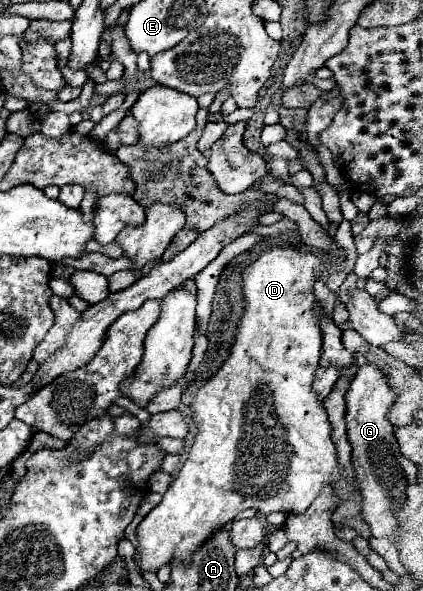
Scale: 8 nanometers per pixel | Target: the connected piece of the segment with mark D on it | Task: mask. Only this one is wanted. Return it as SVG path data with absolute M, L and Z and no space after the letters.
M274 244L274 246L268 246L266 252L260 254L260 258L252 264L248 264L242 272L242 288L244 288L244 298L246 298L246 310L244 310L244 316L240 318L240 324L238 324L238 332L236 332L236 342L230 350L230 358L222 364L222 368L216 372L216 376L212 376L194 396L194 402L192 402L192 410L194 410L194 422L198 424L198 434L194 438L194 444L188 452L188 458L186 462L182 464L180 472L176 474L172 486L168 488L168 492L164 494L162 502L138 524L138 548L136 548L136 554L134 554L134 564L138 566L140 574L142 572L158 572L160 566L164 564L170 564L172 560L178 560L182 564L188 564L192 560L192 554L206 542L212 538L212 534L220 528L224 528L226 524L230 524L242 510L246 508L254 508L254 510L260 510L260 514L268 516L270 512L304 512L314 500L316 500L316 494L322 490L322 486L326 484L332 484L334 490L338 492L340 496L340 504L346 502L350 498L350 486L348 482L340 476L340 466L338 466L338 460L336 460L336 448L330 440L330 422L328 422L328 414L326 410L322 408L320 400L316 398L316 394L312 392L312 380L314 380L314 372L318 368L318 362L320 362L320 356L322 356L322 330L320 330L320 322L314 318L314 312L312 312L312 304L316 302L314 294L312 294L312 286L318 278L324 278L328 270L328 260L324 254L312 254L312 252L304 252L304 250L294 250L286 244Z

